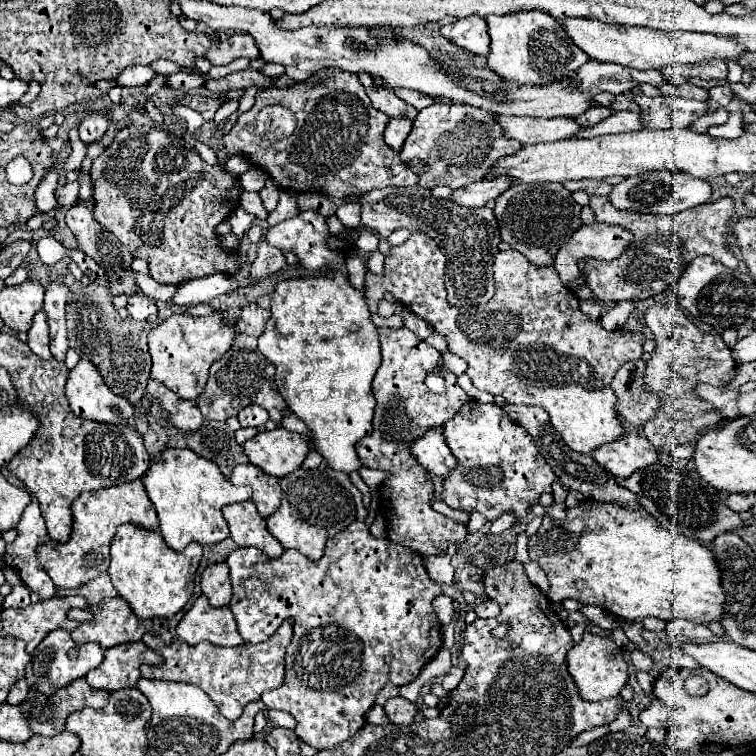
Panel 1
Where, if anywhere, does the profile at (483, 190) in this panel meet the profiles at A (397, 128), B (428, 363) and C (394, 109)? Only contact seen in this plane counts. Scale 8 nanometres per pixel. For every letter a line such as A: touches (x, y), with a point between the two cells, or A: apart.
A: apart
B: apart
C: apart

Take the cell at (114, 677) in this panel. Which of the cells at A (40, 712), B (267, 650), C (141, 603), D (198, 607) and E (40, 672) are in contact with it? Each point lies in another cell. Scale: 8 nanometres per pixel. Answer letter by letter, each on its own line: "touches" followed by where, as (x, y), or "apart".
A: touches (94, 688)
B: touches (150, 663)
C: apart
D: apart
E: touches (97, 666)

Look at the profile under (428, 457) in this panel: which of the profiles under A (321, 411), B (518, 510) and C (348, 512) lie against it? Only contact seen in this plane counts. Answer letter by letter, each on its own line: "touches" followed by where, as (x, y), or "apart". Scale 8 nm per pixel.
A: apart
B: touches (450, 452)
C: apart

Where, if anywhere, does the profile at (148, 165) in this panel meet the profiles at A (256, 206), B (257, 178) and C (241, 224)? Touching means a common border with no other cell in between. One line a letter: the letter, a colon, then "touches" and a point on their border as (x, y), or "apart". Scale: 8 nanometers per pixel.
A: touches (239, 200)
B: touches (241, 184)
C: touches (232, 213)

